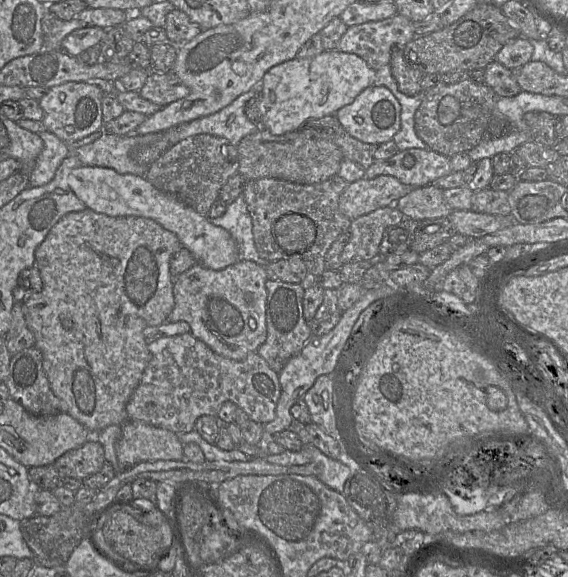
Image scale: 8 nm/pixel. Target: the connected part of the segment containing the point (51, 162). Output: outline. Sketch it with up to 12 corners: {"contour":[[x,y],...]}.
{"contour":[[48,131],[29,175],[29,187],[47,185],[69,147]]}

